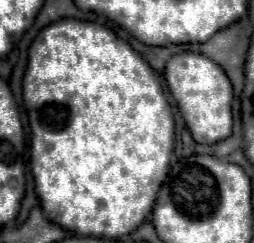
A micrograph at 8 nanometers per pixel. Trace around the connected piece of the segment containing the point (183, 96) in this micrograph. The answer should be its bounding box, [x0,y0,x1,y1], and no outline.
[166,53,234,143]

